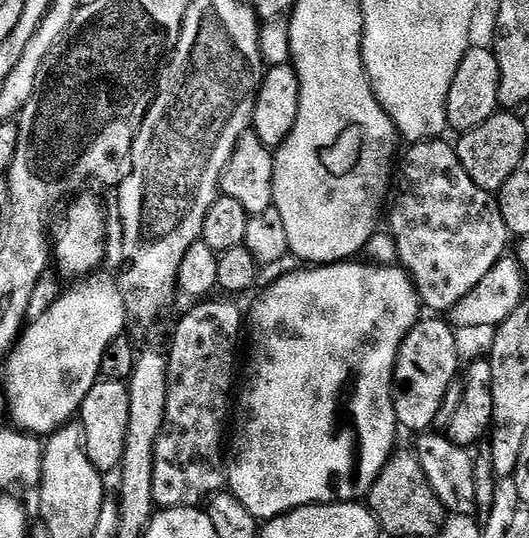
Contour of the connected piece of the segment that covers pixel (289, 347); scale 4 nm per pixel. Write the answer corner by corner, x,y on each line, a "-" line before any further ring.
249,338
249,348
251,359
248,362
246,359
245,369
241,374
237,405
233,410
233,433
229,438
229,453
225,458
229,493
241,500
241,504
249,508
252,516
260,520
279,518
288,514
290,510
300,510
303,505
318,506
328,502
354,502
366,499
371,492
371,486
396,449
395,433
400,433
401,430
391,395
395,370
387,370
387,366
383,366
383,370
375,370
371,354
379,354
379,350
367,350
367,338

